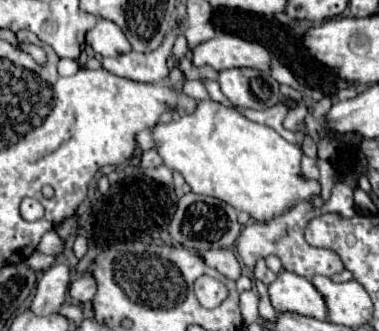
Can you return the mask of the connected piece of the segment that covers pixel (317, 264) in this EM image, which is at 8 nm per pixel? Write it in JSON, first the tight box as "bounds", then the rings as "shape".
{"bounds":[237,203,343,279],"shape":[[[299,203],[291,211],[287,211],[287,215],[281,215],[279,219],[271,219],[267,223],[259,223],[259,221],[249,223],[241,231],[241,237],[237,241],[237,251],[239,251],[239,257],[245,263],[245,267],[253,269],[257,259],[267,257],[267,255],[279,255],[279,257],[287,255],[289,271],[297,273],[297,275],[301,275],[305,279],[311,279],[313,275],[327,275],[329,277],[329,275],[335,275],[335,273],[343,271],[341,259],[333,251],[317,249],[317,247],[311,247],[311,245],[305,243],[303,231],[305,231],[305,225],[311,219],[311,213],[313,213],[311,203]]]}

